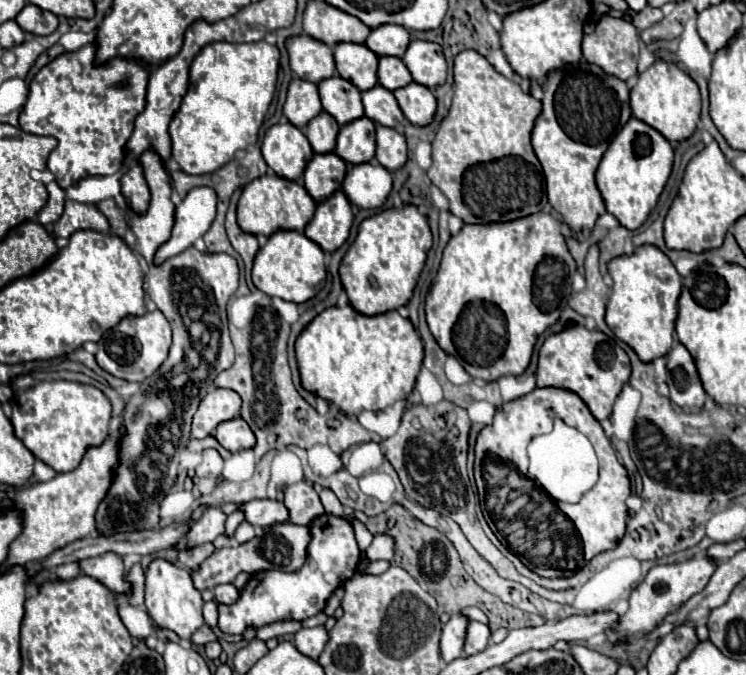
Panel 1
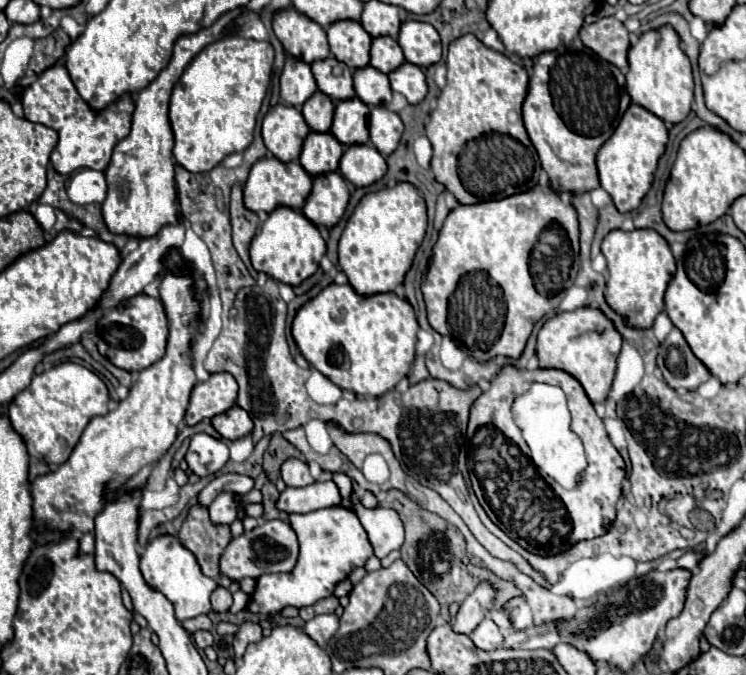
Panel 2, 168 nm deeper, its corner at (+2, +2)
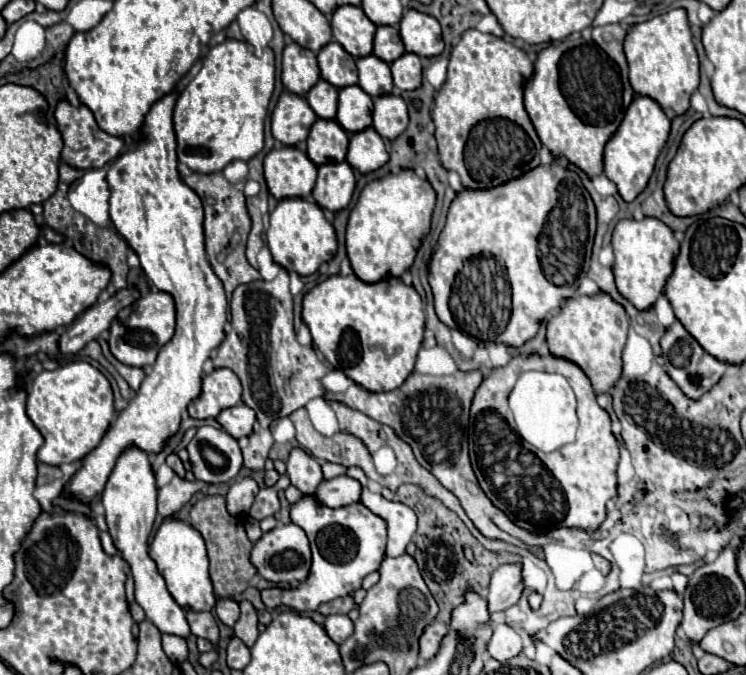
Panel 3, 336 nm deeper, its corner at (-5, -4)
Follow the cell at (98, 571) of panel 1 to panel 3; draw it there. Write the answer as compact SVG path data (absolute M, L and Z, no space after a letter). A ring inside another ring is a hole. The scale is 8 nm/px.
M136 445L126 447L118 457L102 491L106 523L110 527L114 545L118 547L118 551L124 555L124 559L132 569L136 583L136 601L146 611L146 619L150 619L162 633L188 637L190 627L186 621L186 613L168 593L164 577L156 571L156 563L148 555L148 537L156 519L156 495L158 495L156 473L150 465L148 453L138 449Z

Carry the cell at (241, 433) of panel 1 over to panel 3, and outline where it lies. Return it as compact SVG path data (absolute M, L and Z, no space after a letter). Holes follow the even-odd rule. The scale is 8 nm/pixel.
M238 403L236 407L224 409L224 411L216 417L216 421L218 421L234 439L240 439L240 437L252 433L256 415L254 415L254 411L252 411L248 405Z

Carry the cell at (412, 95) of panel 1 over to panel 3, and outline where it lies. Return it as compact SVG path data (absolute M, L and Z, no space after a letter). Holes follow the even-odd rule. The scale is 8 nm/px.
M404 53L400 55L392 65L392 77L394 77L394 85L402 91L410 91L420 87L422 81L422 63L418 55L412 53Z

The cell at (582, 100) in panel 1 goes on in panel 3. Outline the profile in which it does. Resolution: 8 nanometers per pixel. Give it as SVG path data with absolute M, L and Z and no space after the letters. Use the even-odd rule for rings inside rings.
M578 37L550 43L538 53L534 73L524 87L524 105L550 153L556 159L566 157L594 177L602 173L604 145L618 129L632 95L634 91L618 65L606 53L602 55L594 41Z

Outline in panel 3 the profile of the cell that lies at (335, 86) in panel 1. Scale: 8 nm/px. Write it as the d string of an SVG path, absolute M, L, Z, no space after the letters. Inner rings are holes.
M330 41L318 51L320 75L334 87L346 87L358 83L356 61L352 55L344 51L344 47L336 41Z

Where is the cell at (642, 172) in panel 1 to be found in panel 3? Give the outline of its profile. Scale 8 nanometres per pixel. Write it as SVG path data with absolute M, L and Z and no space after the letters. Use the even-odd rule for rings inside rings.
M636 95L624 113L616 135L604 147L604 173L618 185L618 193L624 201L634 201L636 195L646 187L658 153L662 151L670 133L670 119L662 111L662 107L644 95Z

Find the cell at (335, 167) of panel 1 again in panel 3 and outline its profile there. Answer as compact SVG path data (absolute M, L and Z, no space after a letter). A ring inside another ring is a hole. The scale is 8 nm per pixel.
M316 119L306 139L308 157L316 165L344 161L348 151L348 139L348 133L340 127L340 123L336 123L336 119Z

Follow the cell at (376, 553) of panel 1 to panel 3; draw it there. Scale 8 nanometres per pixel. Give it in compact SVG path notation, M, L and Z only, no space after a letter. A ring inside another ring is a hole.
M366 487L362 491L360 503L364 503L370 511L374 511L378 517L382 517L388 523L386 555L390 557L402 555L406 545L416 533L416 513L408 505L388 501L380 493L372 493Z

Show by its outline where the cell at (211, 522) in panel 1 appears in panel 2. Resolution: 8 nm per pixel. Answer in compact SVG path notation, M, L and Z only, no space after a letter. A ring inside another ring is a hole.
M219 493L209 505L209 517L213 525L231 525L237 519L237 501L233 493Z

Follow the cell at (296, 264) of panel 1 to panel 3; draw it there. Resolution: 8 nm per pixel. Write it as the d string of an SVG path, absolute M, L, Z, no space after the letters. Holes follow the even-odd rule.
M302 197L280 199L276 209L270 213L270 225L266 231L268 247L276 263L298 275L314 273L322 261L328 261L336 253L336 231L324 217L322 207L316 201Z

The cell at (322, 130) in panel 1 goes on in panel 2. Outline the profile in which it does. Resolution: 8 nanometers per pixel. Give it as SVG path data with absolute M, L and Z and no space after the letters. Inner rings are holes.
M315 93L311 99L305 101L305 105L301 107L301 113L309 125L311 131L315 133L329 133L329 125L333 123L333 101L323 95L323 93Z

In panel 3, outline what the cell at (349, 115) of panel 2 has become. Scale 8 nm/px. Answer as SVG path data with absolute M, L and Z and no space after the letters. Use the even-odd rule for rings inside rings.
M342 87L338 97L336 121L348 131L356 133L372 125L372 97L360 87Z

